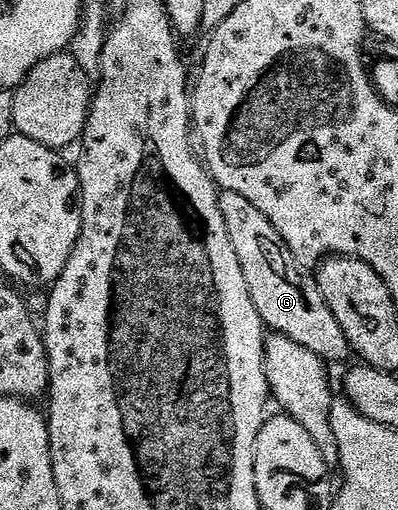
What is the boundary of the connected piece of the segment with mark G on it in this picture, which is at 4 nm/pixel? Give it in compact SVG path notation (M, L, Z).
M221 190L220 208L226 233L230 233L234 253L238 253L246 277L246 289L250 289L250 301L254 301L254 309L258 309L265 328L290 337L290 341L302 345L302 349L310 349L310 353L329 364L342 362L350 355L346 333L342 333L330 305L326 305L315 278L292 256L278 229L242 193Z

